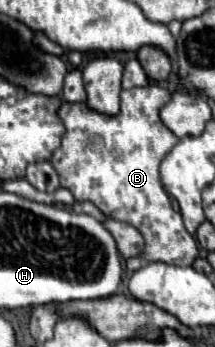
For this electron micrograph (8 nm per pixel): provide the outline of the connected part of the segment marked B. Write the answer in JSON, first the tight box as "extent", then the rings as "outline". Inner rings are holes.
{"extent":[51,85,197,265],"outline":[[[159,85],[133,87],[129,91],[121,91],[121,111],[117,117],[107,117],[91,111],[85,103],[63,103],[59,109],[59,117],[65,125],[63,145],[53,153],[51,163],[61,177],[61,187],[69,189],[77,201],[95,203],[105,215],[117,221],[125,221],[139,229],[145,237],[145,251],[141,257],[145,261],[161,261],[171,265],[191,265],[197,257],[197,243],[191,233],[187,233],[181,215],[173,211],[171,199],[163,189],[159,179],[159,163],[167,155],[167,149],[179,141],[161,121],[159,109],[169,101],[169,91]]]}

